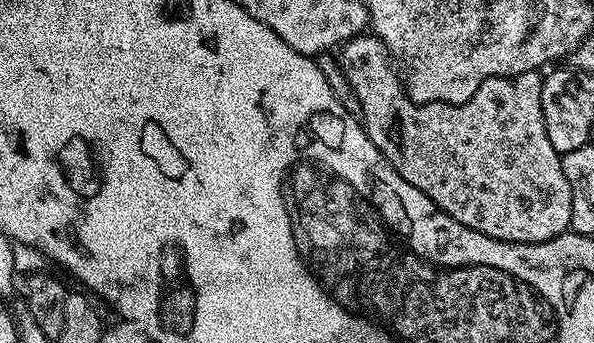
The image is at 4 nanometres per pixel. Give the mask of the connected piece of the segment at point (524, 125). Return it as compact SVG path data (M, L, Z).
M371 34L350 37L339 49L338 63L342 80L352 87L352 92L356 95L357 102L360 103L361 113L359 112L359 115L362 117L362 123L370 142L374 142L374 146L378 146L378 150L387 158L390 166L394 166L394 170L398 170L398 174L402 178L406 178L406 182L410 182L410 186L418 186L418 190L422 190L422 194L426 194L426 198L430 198L441 210L450 214L450 218L462 222L462 226L470 226L470 230L478 230L478 234L486 234L490 238L511 244L541 244L552 240L555 236L561 236L571 229L570 182L566 182L566 174L562 174L561 153L556 152L554 146L550 146L550 138L546 138L546 122L542 118L542 76L539 71L517 76L495 76L484 80L482 86L478 86L478 90L465 104L415 104L404 88L401 73L394 67L384 44L378 37Z

